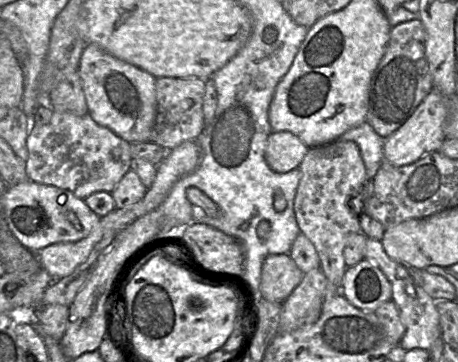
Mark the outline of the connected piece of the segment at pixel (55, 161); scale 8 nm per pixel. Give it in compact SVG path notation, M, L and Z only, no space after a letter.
M54 111L48 124L32 123L27 137L27 149L26 173L28 180L69 190L83 200L98 191L112 193L131 168L131 144L110 129L97 124L88 113L78 116L70 112Z

